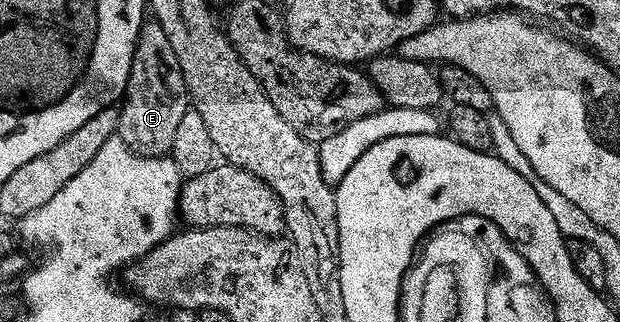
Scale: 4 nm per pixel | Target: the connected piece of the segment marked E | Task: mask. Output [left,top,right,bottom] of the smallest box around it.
[117,20,191,158]

